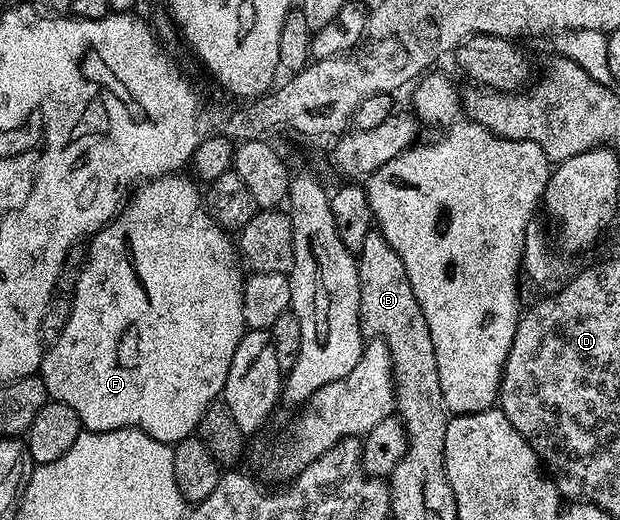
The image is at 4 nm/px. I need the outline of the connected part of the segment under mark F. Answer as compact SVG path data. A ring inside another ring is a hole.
M176 171L167 173L164 177L152 177L151 180L142 182L134 190L135 198L128 205L126 202L122 206L115 220L103 226L90 238L91 246L85 249L83 270L71 297L69 323L65 323L65 331L61 331L58 339L50 342L49 348L44 352L41 376L47 388L48 398L65 403L65 407L73 407L73 411L77 411L80 426L88 433L140 429L142 433L147 433L153 439L169 446L192 436L198 430L205 411L210 409L212 403L222 394L226 376L229 375L230 361L247 329L243 310L245 269L241 264L241 254L232 234L211 218L204 194L198 189L200 186L190 176L187 178L182 177L183 175L182 172Z

